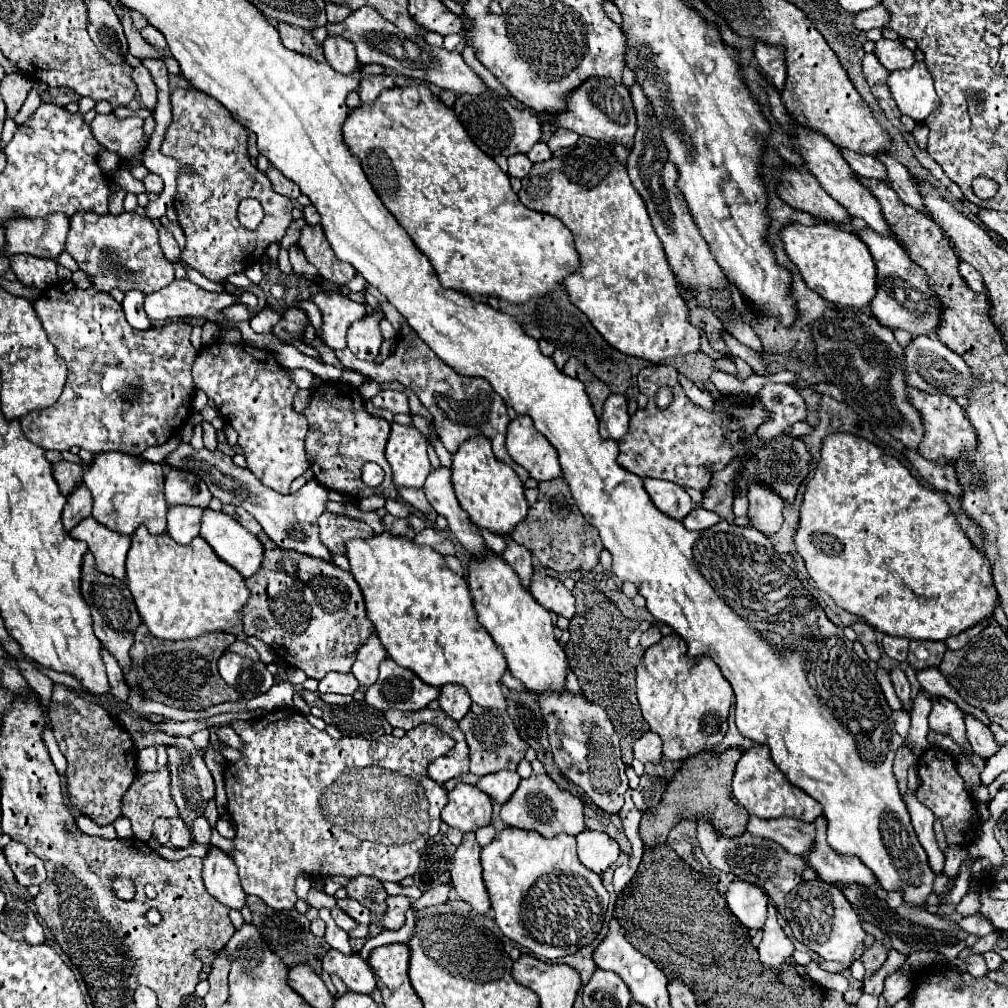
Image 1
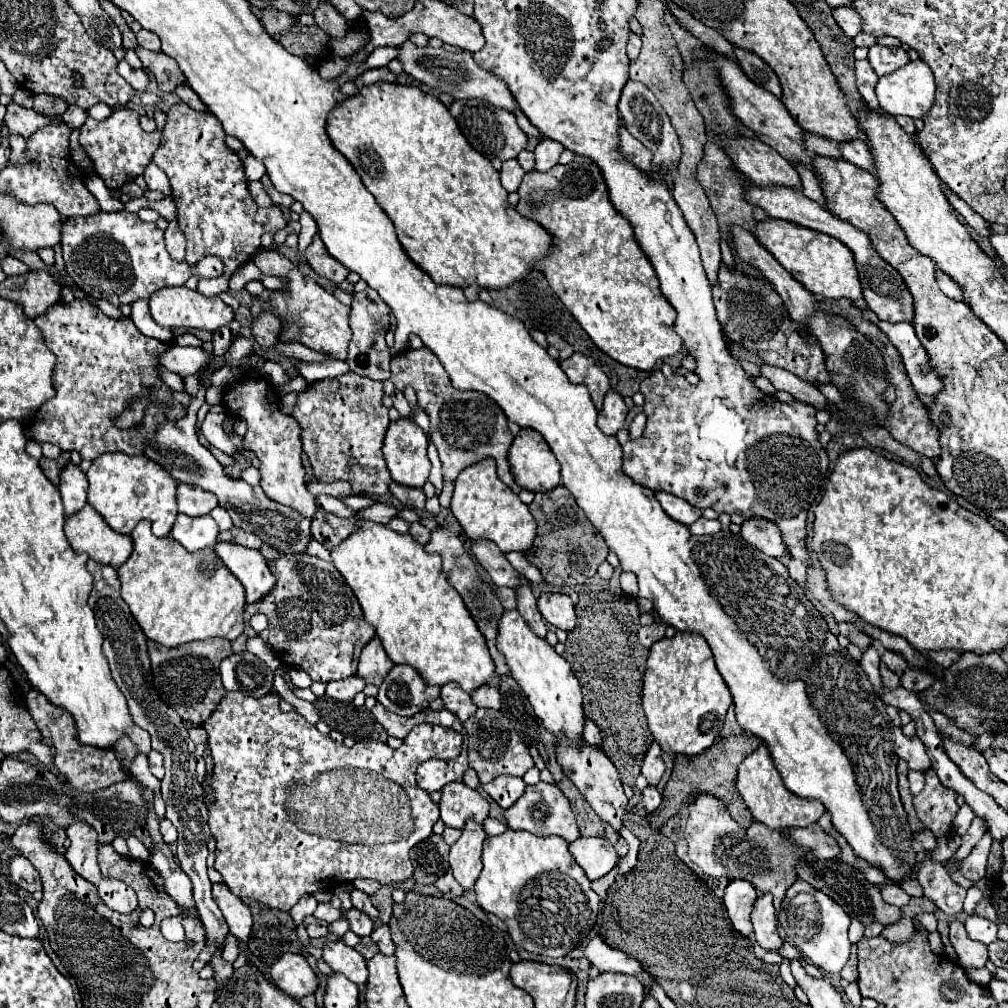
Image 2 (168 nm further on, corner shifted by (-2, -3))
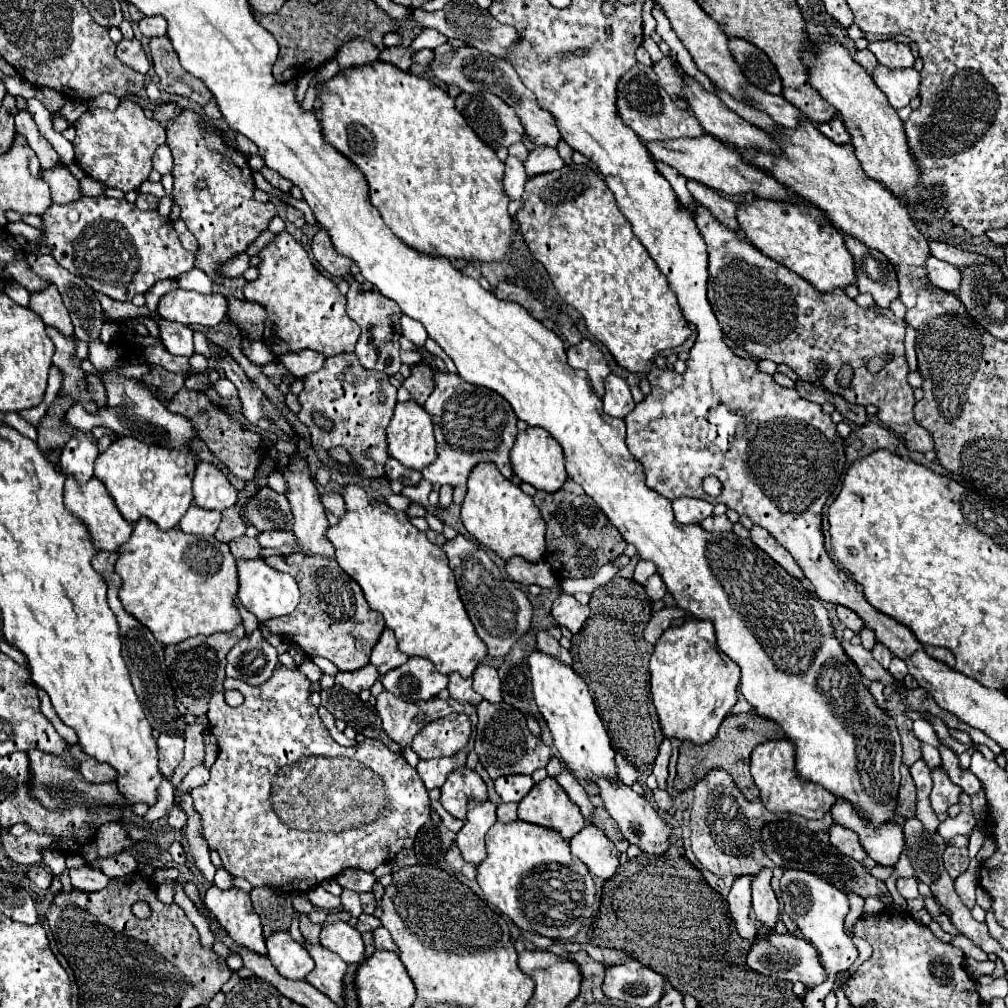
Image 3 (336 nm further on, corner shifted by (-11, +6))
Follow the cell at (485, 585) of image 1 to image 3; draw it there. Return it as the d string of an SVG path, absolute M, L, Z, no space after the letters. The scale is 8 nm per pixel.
M539 649L527 653L525 661L531 671L531 683L537 707L553 735L553 743L559 751L559 757L569 765L573 775L577 779L589 779L589 781L595 781L597 777L617 779L617 769L613 759L615 751L611 747L607 729L595 711L595 703L587 683L573 671L573 667L565 665L563 661Z

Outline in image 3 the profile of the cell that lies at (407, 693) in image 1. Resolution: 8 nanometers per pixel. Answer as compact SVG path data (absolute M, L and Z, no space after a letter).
M409 657L403 667L381 677L383 687L405 701L421 701L435 697L447 687L449 677L439 673L425 657Z

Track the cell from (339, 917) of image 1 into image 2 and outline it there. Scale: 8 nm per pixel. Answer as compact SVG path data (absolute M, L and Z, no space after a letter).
M318 904L312 916L318 918L318 920L322 920L322 922L326 922L326 924L332 924L332 922L338 920L342 914L340 914L340 910L336 910L332 904Z

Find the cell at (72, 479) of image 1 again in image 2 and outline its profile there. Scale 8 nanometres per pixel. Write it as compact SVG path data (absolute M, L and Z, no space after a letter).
M62 452L56 460L42 458L42 460L40 460L40 468L42 468L42 472L44 472L54 484L58 484L58 476L60 476L60 472L62 472L62 466L66 466L68 460L70 460L70 452Z

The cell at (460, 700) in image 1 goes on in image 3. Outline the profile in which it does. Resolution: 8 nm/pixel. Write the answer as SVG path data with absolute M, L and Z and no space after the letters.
M449 673L449 693L453 699L461 701L461 703L471 703L471 705L479 705L483 701L483 697L479 693L473 691L473 679L463 679L459 673Z

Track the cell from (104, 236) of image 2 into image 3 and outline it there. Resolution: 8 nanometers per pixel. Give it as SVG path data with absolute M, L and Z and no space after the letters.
M83 197L75 203L53 205L45 221L45 239L43 243L31 243L31 253L49 253L57 263L69 269L73 275L79 275L89 287L99 293L105 293L117 301L131 301L137 293L145 293L153 283L161 279L177 279L181 273L187 273L195 267L195 255L179 243L171 219L161 217L157 211L141 211L129 201L119 201L111 197Z

